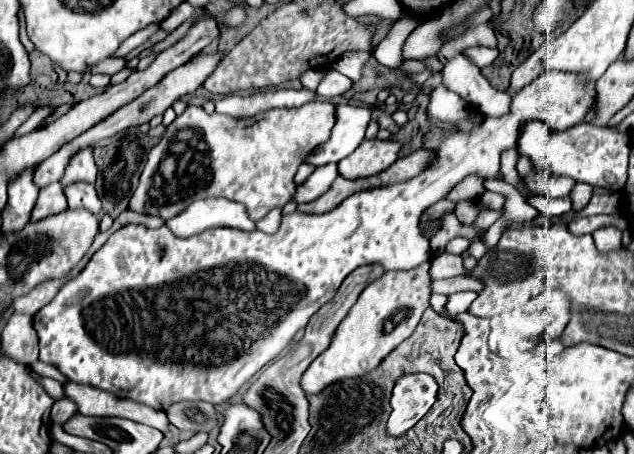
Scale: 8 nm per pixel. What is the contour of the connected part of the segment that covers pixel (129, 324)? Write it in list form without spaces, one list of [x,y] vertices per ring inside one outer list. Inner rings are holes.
[[[545,71],[545,73],[541,73],[541,77],[537,77],[533,83],[529,83],[527,87],[523,87],[519,93],[513,95],[513,103],[511,103],[511,113],[509,115],[497,117],[497,119],[485,119],[481,123],[481,127],[477,127],[477,129],[473,129],[469,133],[451,133],[449,137],[445,137],[445,141],[437,149],[437,159],[429,167],[429,171],[425,171],[419,177],[413,177],[413,179],[409,179],[405,183],[395,183],[395,185],[387,185],[387,187],[379,187],[379,189],[373,189],[373,191],[361,191],[357,195],[351,195],[339,207],[335,207],[333,211],[329,211],[325,215],[305,215],[301,211],[283,215],[281,227],[273,235],[267,235],[267,233],[261,233],[261,231],[247,233],[247,231],[239,231],[239,229],[231,229],[231,227],[219,227],[219,229],[207,229],[207,231],[203,231],[199,235],[193,235],[193,237],[187,237],[187,239],[179,239],[179,237],[175,237],[169,231],[167,225],[163,225],[159,229],[149,229],[145,225],[125,225],[119,231],[115,231],[107,239],[107,243],[91,257],[87,267],[75,279],[69,279],[61,287],[57,297],[49,305],[45,305],[33,317],[33,327],[35,327],[37,335],[39,335],[39,349],[41,349],[39,351],[39,359],[43,363],[49,363],[49,365],[57,367],[69,381],[93,385],[93,387],[99,387],[103,391],[115,393],[115,395],[125,397],[125,399],[133,399],[137,403],[143,403],[147,407],[159,409],[159,411],[167,411],[177,401],[207,401],[207,403],[213,403],[213,405],[221,405],[221,403],[229,401],[265,363],[275,359],[289,345],[293,335],[301,327],[307,325],[311,315],[323,303],[333,299],[333,295],[339,289],[341,281],[353,269],[357,269],[361,265],[373,265],[373,263],[381,265],[387,271],[389,269],[413,269],[413,267],[429,261],[429,257],[431,257],[429,239],[421,237],[421,233],[419,233],[419,217],[421,217],[421,213],[429,205],[433,205],[439,199],[443,199],[451,191],[451,187],[457,185],[469,173],[479,173],[483,179],[489,179],[489,177],[497,177],[499,179],[501,177],[501,173],[499,173],[499,155],[501,155],[501,151],[505,151],[509,147],[515,147],[515,141],[519,137],[519,125],[523,125],[529,119],[539,119],[539,121],[545,121],[551,129],[567,129],[567,127],[579,123],[585,117],[587,109],[593,103],[593,97],[595,97],[595,83],[587,81],[585,75],[573,75],[573,73],[567,75],[567,73],[557,73],[557,71]],[[159,247],[165,249],[163,255],[159,253]]]

